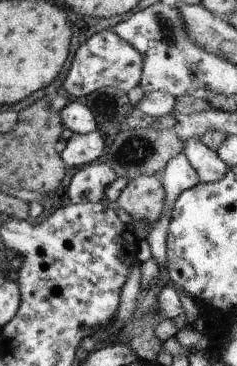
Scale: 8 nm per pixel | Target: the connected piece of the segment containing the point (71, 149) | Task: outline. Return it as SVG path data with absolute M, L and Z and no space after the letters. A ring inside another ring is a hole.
M97 130L87 134L73 133L60 154L61 161L69 168L81 168L91 164L107 149L102 134Z

